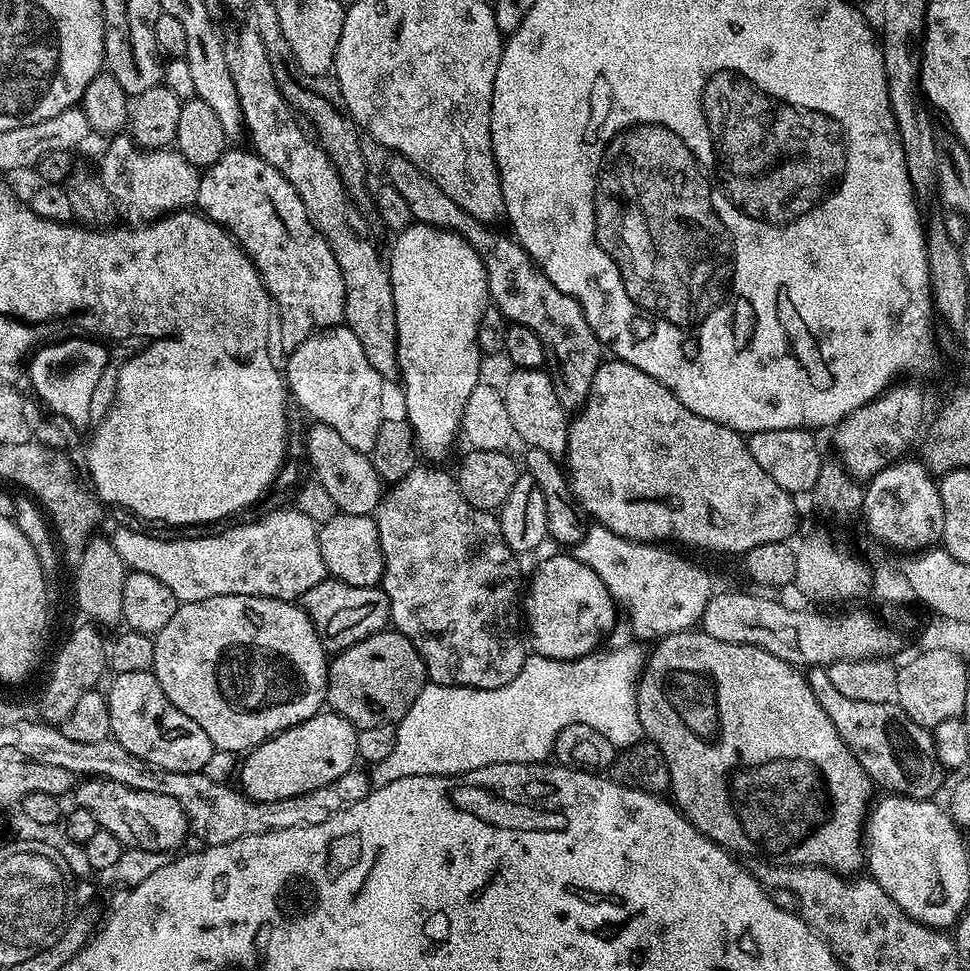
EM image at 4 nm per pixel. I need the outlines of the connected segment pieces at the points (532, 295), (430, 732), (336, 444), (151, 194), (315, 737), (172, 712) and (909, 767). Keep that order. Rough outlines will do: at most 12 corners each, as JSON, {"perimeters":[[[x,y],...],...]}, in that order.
{"perimeters":[[[387,157],[413,221],[459,232],[505,321],[538,334],[556,393],[588,396],[602,345],[511,235],[466,214],[414,162]],[[639,643],[532,654],[497,688],[425,683],[375,783],[644,736]],[[319,422],[315,479],[346,516],[372,516],[382,481],[365,453]],[[107,141],[98,179],[129,225],[196,203],[201,173],[175,150]],[[321,710],[243,757],[258,801],[318,790],[357,767],[357,731]],[[155,672],[106,688],[111,739],[162,770],[204,772],[206,730]],[[816,666],[814,698],[873,785],[932,800],[946,765],[899,704],[858,702]]]}

